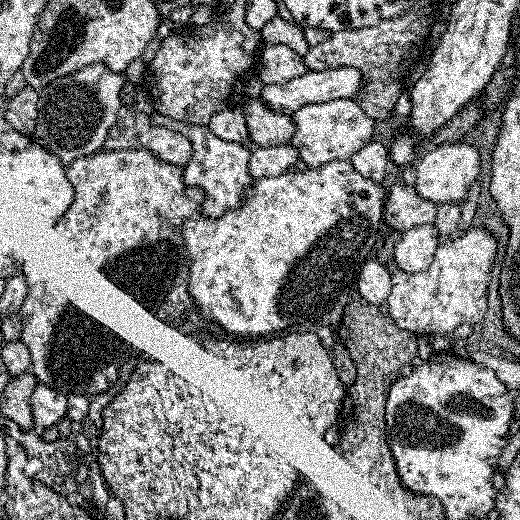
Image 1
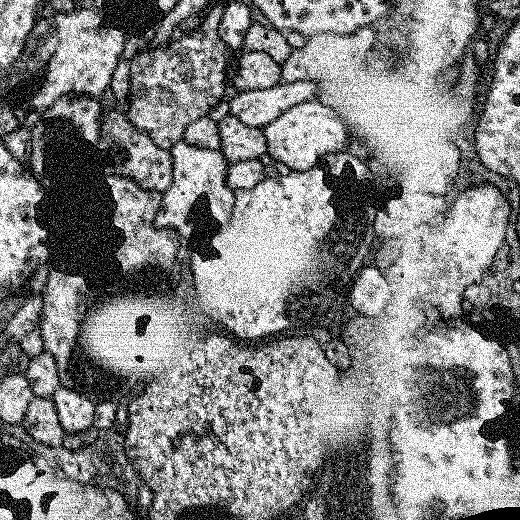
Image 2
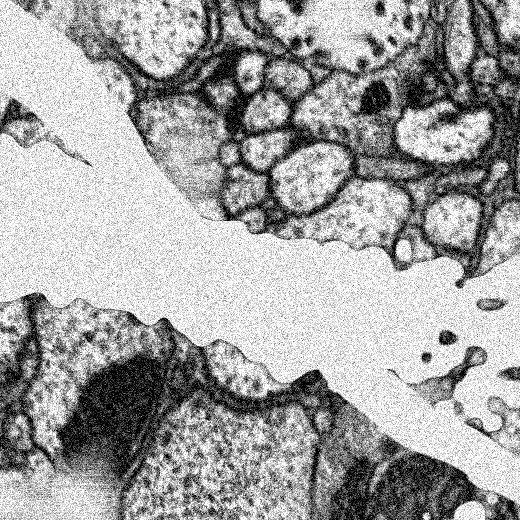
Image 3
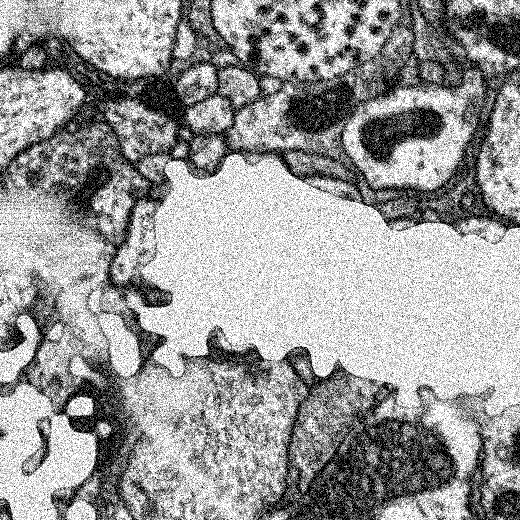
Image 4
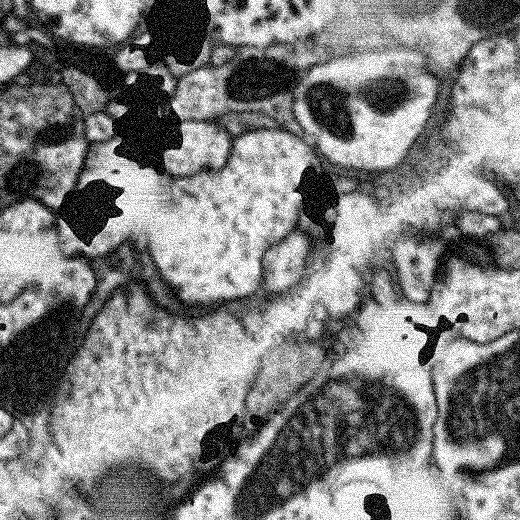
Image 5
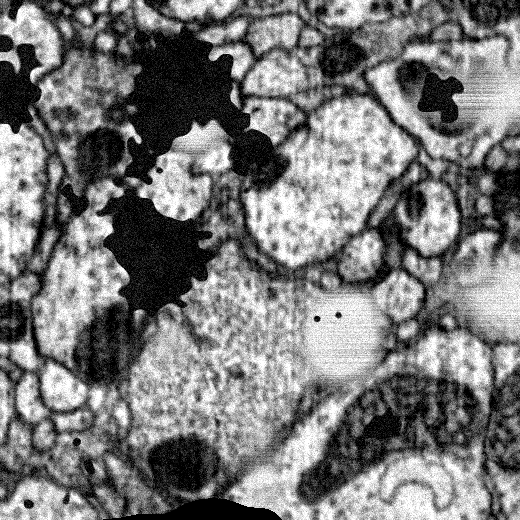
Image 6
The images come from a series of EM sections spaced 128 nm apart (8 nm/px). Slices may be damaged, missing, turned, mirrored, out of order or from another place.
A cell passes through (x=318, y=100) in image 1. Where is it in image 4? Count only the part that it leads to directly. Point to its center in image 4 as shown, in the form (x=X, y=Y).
(x=206, y=153)

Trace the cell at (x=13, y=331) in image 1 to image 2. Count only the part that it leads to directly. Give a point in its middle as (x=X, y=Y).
(x=33, y=344)

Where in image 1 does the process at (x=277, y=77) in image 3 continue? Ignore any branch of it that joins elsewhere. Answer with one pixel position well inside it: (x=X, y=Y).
(x=277, y=32)

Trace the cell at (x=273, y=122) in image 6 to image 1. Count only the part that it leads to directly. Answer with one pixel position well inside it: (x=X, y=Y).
(x=329, y=131)

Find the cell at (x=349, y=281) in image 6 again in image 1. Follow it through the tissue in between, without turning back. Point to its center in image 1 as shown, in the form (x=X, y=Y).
(x=404, y=211)

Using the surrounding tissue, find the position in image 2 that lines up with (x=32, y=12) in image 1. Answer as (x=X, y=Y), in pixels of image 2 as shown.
(x=16, y=33)

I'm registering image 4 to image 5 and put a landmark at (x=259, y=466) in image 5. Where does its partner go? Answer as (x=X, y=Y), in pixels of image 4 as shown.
(x=299, y=511)

